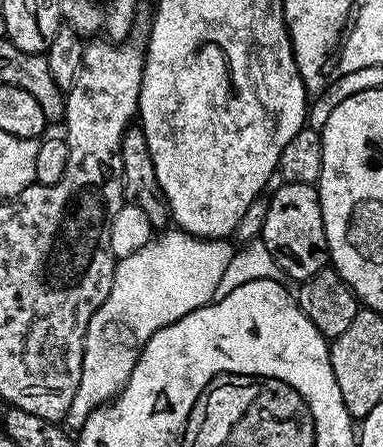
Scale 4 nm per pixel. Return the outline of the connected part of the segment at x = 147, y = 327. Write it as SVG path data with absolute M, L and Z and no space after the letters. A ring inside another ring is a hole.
M171 228L163 233L167 232L160 238L159 235L152 237L151 242L145 244L145 248L133 252L133 256L125 256L116 261L111 294L89 320L83 345L81 384L77 388L77 396L73 396L73 404L69 404L65 419L68 427L83 426L93 411L107 405L123 391L137 364L140 350L157 331L181 320L181 316L207 305L220 293L219 285L228 277L223 271L223 244L228 239L195 238L178 228Z

